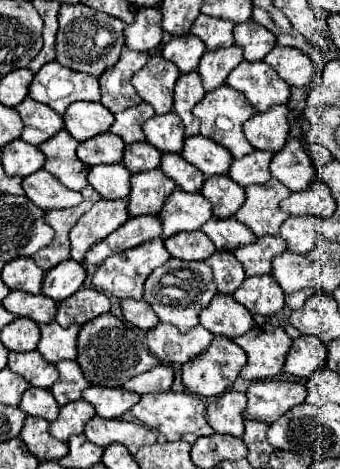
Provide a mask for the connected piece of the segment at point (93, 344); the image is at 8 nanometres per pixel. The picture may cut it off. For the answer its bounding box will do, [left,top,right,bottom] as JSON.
[78,314,160,388]

